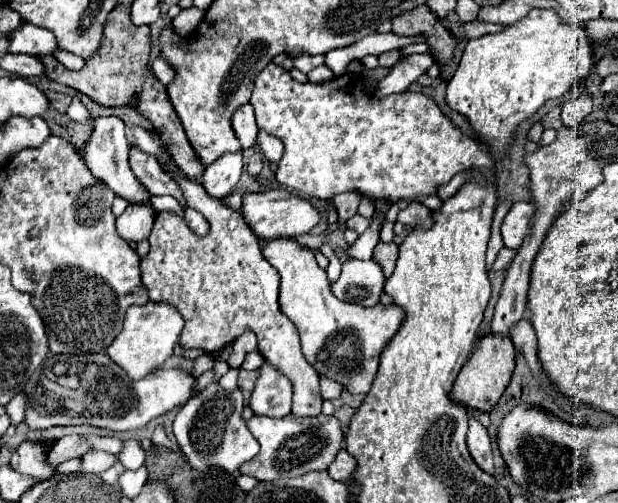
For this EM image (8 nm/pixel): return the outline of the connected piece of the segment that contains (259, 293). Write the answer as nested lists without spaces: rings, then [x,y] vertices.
[[[173,173],[169,175],[183,187],[189,205],[209,219],[211,229],[205,237],[199,237],[187,227],[183,217],[171,211],[157,213],[155,227],[149,235],[151,249],[141,259],[143,285],[149,291],[149,299],[155,303],[169,303],[179,311],[185,321],[179,335],[179,345],[183,349],[217,353],[231,345],[245,329],[253,331],[259,341],[259,353],[275,363],[295,385],[293,413],[301,417],[321,415],[323,397],[319,391],[319,375],[301,353],[297,327],[277,305],[279,273],[261,255],[259,239],[241,215],[235,215],[235,211],[223,207],[219,199],[207,195],[201,185]]]

